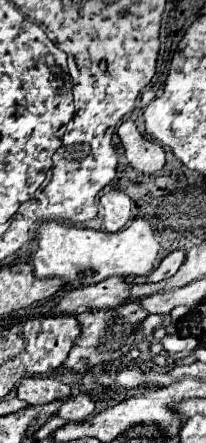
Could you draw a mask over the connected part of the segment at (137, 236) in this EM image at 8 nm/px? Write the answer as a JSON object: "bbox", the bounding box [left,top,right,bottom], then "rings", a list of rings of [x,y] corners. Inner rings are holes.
{"bbox":[33,219,159,285],"rings":[[[135,219],[129,227],[117,233],[47,221],[39,229],[39,249],[33,255],[33,267],[37,277],[59,277],[63,281],[79,281],[81,285],[95,285],[115,275],[149,275],[157,255],[159,241],[145,219]]]}

